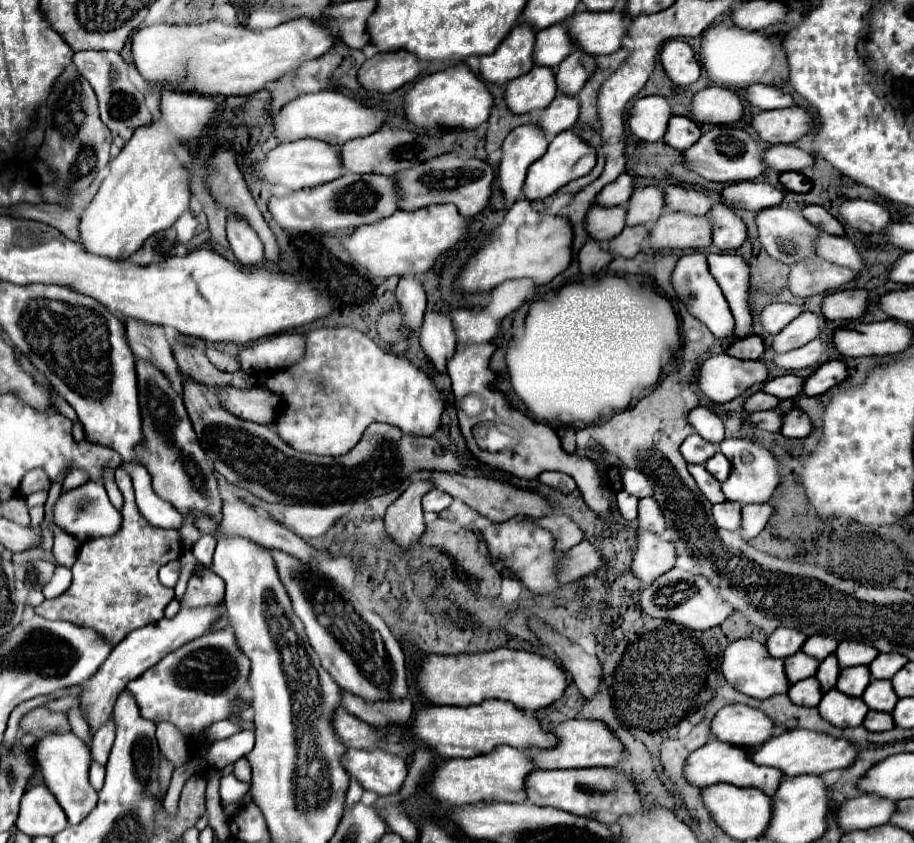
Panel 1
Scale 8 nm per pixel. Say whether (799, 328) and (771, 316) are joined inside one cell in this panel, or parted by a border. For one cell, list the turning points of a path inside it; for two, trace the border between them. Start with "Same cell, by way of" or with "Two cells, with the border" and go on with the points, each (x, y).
Two cells, with the border (774, 337), (790, 321), (793, 321), (804, 311)

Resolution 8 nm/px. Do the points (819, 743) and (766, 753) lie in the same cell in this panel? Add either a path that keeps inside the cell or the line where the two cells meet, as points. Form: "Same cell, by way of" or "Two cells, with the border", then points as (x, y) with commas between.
Same cell, by way of (793, 753)

